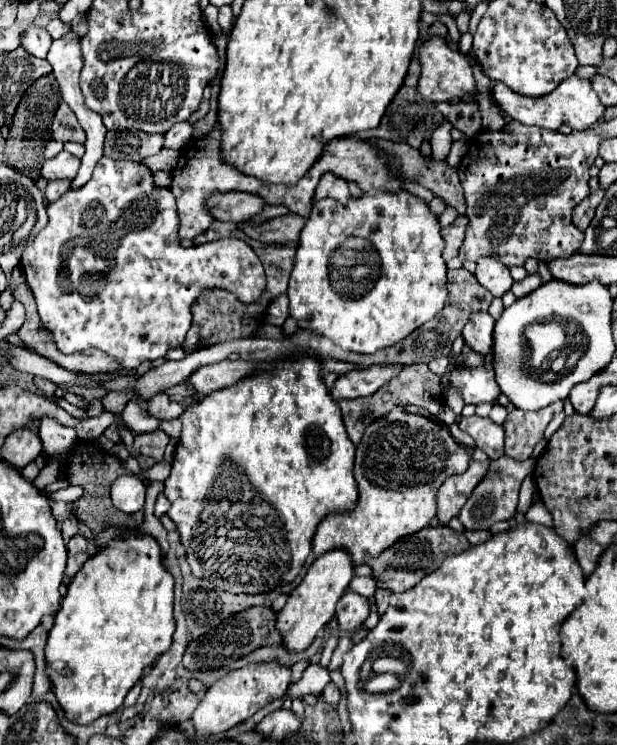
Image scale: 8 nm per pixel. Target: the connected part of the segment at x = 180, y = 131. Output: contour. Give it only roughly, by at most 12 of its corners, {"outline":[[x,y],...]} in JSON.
{"outline":[[190,121],[176,123],[166,133],[164,147],[182,149],[192,139]]}

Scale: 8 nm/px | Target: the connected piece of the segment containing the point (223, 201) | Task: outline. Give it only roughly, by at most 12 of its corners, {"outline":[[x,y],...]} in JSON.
{"outline":[[254,193],[212,197],[218,221],[244,223],[266,207]]}

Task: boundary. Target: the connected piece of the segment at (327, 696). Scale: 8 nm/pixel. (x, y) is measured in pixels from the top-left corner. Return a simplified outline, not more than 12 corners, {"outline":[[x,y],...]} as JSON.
{"outline":[[334,683],[324,689],[322,699],[336,707],[340,691]]}

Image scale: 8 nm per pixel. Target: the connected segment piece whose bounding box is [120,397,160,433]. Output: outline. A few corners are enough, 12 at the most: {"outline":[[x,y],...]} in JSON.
{"outline":[[132,397],[120,417],[134,433],[158,429],[158,419],[144,409],[142,397]]}

